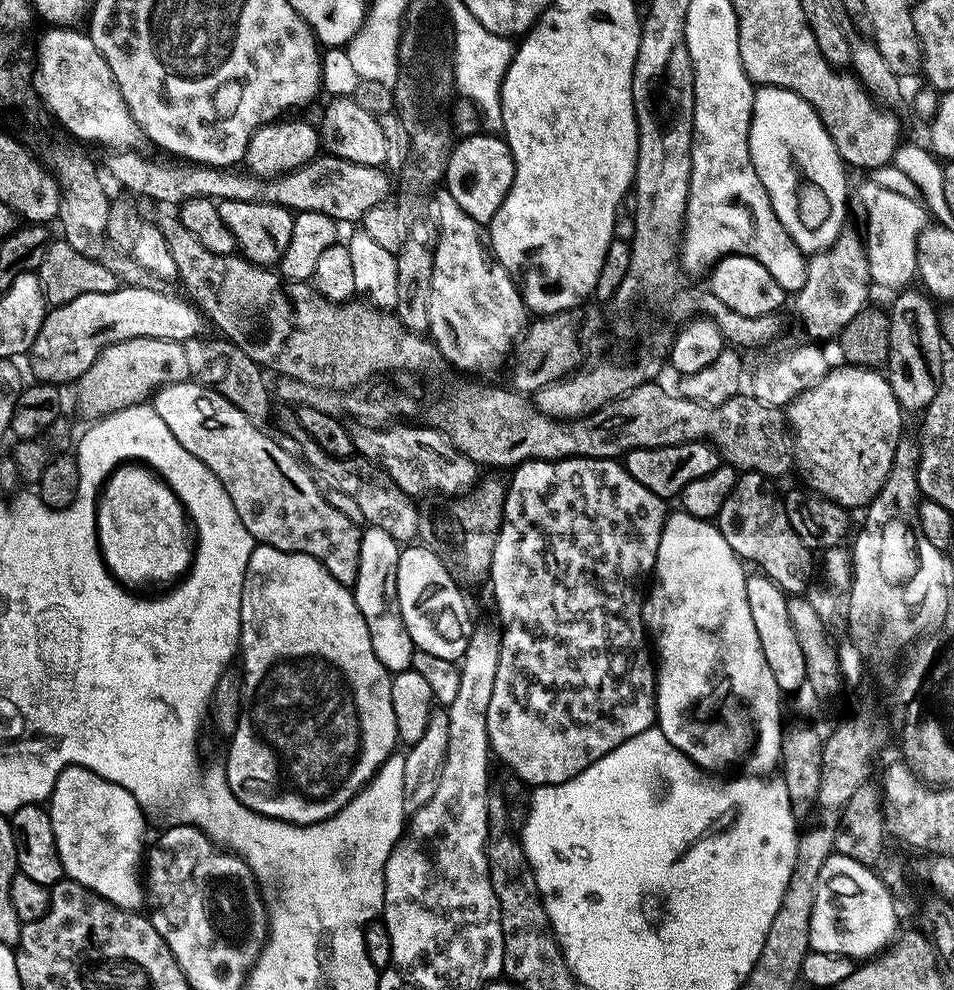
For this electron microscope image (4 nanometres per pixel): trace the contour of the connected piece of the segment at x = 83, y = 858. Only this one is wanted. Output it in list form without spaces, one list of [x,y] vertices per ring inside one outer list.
[[[72,764],[58,774],[46,807],[64,876],[114,906],[143,909],[146,904],[146,888],[142,883],[146,817],[134,794],[88,768]]]

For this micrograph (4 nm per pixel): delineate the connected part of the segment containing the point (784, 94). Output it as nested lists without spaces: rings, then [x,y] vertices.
[[[757,87],[752,97],[752,121],[748,141],[750,158],[754,162],[758,182],[762,182],[770,198],[770,206],[778,222],[786,230],[786,234],[805,254],[825,252],[846,227],[844,215],[848,212],[847,174],[849,173],[846,171],[844,161],[840,159],[830,134],[826,134],[810,102],[798,98],[798,94],[785,88]]]

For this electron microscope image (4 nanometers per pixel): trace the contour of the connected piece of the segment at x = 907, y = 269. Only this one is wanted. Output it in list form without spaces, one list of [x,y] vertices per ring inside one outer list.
[[[866,180],[859,188],[858,196],[866,214],[864,241],[873,283],[886,288],[896,288],[895,290],[907,287],[907,283],[916,276],[917,237],[928,225],[925,210],[917,199],[905,198],[902,194],[887,190],[871,180]]]

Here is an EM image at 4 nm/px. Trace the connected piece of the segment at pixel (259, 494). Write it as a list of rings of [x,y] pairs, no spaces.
[[[197,382],[170,384],[164,389],[161,389],[154,398],[154,407],[158,418],[162,418],[162,422],[166,422],[166,426],[170,426],[170,434],[174,434],[174,438],[178,438],[178,442],[182,442],[183,448],[190,450],[190,454],[194,454],[194,458],[198,458],[198,462],[205,464],[205,466],[216,475],[218,482],[222,482],[226,494],[230,494],[230,502],[234,502],[234,510],[238,510],[238,518],[242,518],[242,526],[246,526],[246,530],[250,530],[253,541],[255,541],[257,545],[278,552],[306,554],[310,558],[322,562],[322,566],[339,582],[339,584],[346,584],[349,586],[355,585],[356,579],[358,578],[358,566],[360,565],[361,525],[357,523],[355,519],[352,521],[342,509],[335,508],[335,506],[320,493],[321,485],[314,479],[313,473],[309,471],[297,457],[296,461],[278,441],[271,440],[271,438],[263,432],[265,429],[261,427],[261,425],[255,424],[250,418],[246,418],[246,414],[242,414],[242,410],[238,410],[238,406],[231,404],[222,394]]]

